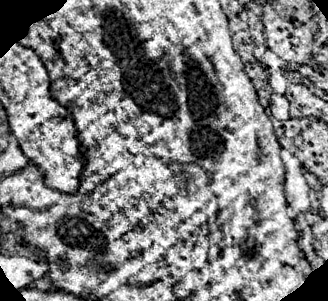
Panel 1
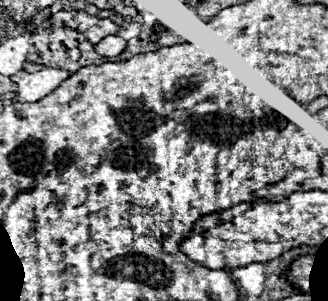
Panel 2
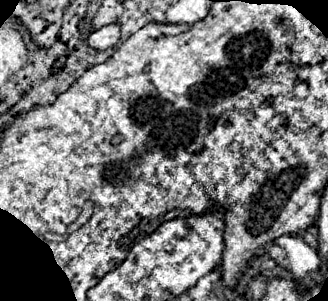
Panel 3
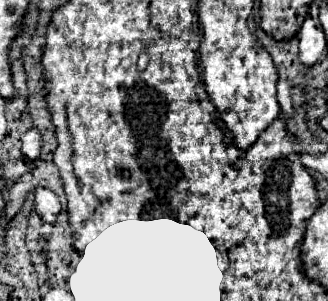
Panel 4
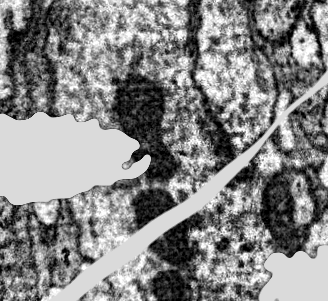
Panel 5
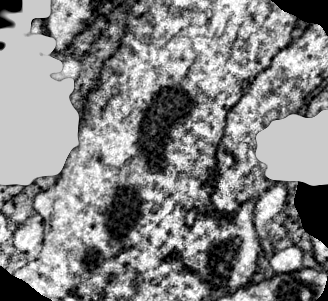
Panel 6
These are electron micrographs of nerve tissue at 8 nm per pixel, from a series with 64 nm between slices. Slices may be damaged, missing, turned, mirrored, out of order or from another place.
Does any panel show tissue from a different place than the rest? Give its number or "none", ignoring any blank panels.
none

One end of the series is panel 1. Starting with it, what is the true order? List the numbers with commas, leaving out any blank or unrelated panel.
1, 2, 3, 4, 5, 6

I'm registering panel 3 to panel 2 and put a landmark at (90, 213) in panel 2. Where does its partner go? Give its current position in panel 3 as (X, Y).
(253, 134)

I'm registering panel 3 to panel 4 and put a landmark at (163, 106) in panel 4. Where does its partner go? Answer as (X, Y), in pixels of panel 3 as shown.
(133, 184)

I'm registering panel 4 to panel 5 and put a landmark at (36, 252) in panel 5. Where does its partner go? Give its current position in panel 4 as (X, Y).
(40, 257)

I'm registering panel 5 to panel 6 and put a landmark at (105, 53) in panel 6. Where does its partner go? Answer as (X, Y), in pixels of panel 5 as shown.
(54, 93)

